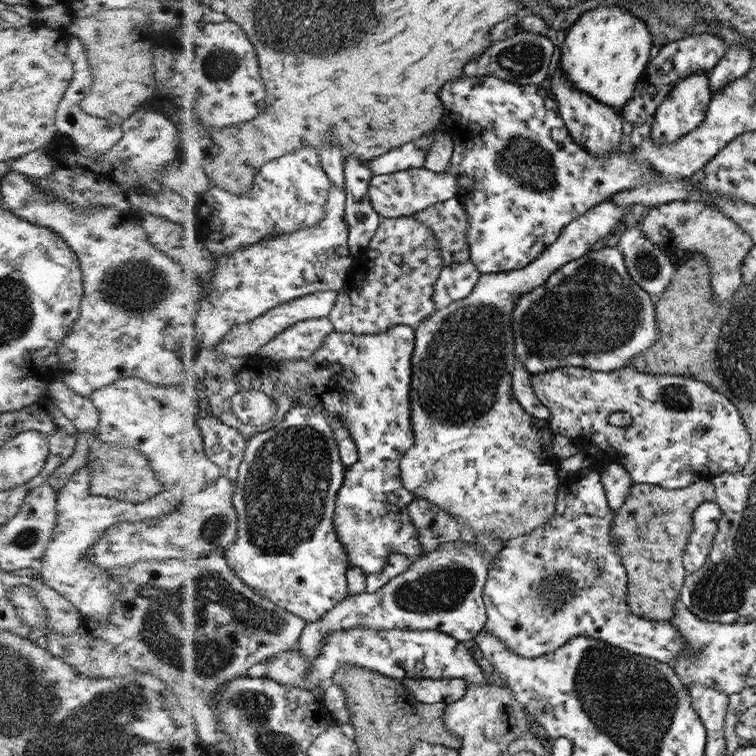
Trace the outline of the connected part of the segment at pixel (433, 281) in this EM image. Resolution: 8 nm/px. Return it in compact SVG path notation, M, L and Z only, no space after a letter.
M413 216L382 219L382 226L370 243L366 252L356 256L356 262L346 286L339 291L339 302L329 316L336 331L359 335L386 332L396 325L407 324L416 330L426 319L436 312L434 292L440 274L443 272L443 257L439 252L438 237L422 220Z

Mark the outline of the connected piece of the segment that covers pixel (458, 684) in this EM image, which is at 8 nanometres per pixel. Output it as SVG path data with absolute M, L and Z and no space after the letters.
M405 678L403 683L420 702L428 704L456 702L467 689L463 678Z

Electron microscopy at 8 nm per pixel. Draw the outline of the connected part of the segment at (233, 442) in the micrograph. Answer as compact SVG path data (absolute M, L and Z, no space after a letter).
M208 412L200 417L199 425L203 428L208 456L223 468L223 476L237 482L250 438Z

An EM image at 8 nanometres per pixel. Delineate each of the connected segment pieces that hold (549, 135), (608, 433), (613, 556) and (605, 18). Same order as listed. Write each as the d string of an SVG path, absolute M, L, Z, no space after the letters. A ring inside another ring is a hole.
M464 75L462 78L456 79L455 82L446 84L440 92L440 97L442 97L444 108L446 108L442 123L447 134L453 140L454 154L452 154L447 172L456 179L459 186L456 197L465 208L467 226L469 226L467 228L467 243L471 254L469 260L473 262L473 265L481 274L515 271L524 268L544 254L547 248L566 230L567 224L579 219L582 215L586 215L591 207L598 206L615 193L635 188L640 184L666 183L657 176L657 172L649 166L647 161L640 161L637 158L635 151L617 151L612 152L612 155L608 157L592 157L592 154L571 136L566 121L559 112L559 103L555 96L539 84L517 85L495 76L468 77Z
M632 366L614 372L560 367L532 375L531 385L539 399L551 410L548 422L556 435L587 441L598 447L602 454L619 457L619 463L628 471L633 483L679 490L697 481L710 481L726 472L741 471L750 460L752 436L738 406L723 393L716 392L696 378L642 373ZM616 412L626 412L632 418L632 425L612 425L610 417Z
M594 468L582 469L577 474L573 474L564 480L558 489L555 515L551 519L548 519L546 524L535 528L534 531L507 541L502 547L502 550L495 556L488 571L485 585L483 586L483 601L487 612L487 620L482 631L494 633L507 644L509 649L512 649L515 653L519 653L524 658L546 655L564 646L572 638L575 638L575 636L586 635L604 641L609 645L616 645L618 648L626 649L637 655L652 657L654 660L664 661L669 664L671 660L679 660L679 656L681 656L681 652L685 648L685 640L681 637L680 631L668 621L654 622L652 620L644 620L644 617L636 616L628 606L627 570L617 552L615 537L611 535L611 525L614 524L614 515L615 510L612 510L608 504L606 490L603 489L602 475Z
M620 4L599 5L586 12L566 30L559 68L581 92L590 93L616 110L622 109L635 94L652 52L653 38L643 20Z

